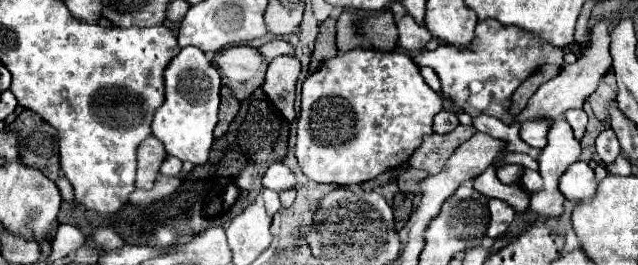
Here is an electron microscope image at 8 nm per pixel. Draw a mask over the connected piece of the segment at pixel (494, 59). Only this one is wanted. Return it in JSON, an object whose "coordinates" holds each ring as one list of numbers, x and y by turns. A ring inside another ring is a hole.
{"coordinates":[[484,20,476,26,476,38,464,48,441,45,435,50,424,49,414,62,432,68,442,84,442,94,450,98,462,112,470,116,488,114,506,124,512,124,508,114,514,90,532,74,540,64,562,64,564,54,560,48,534,40,528,32,512,26,502,26,498,20]]}

